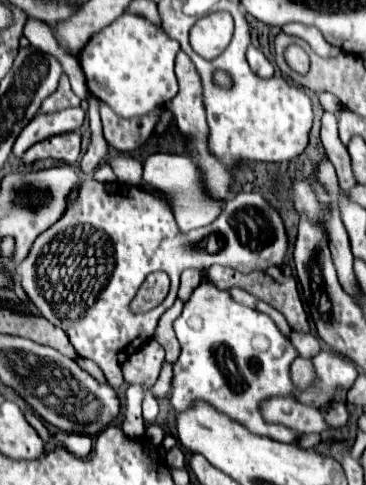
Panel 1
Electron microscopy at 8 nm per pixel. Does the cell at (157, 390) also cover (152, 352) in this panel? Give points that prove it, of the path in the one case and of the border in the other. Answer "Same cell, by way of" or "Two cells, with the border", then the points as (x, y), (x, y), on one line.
Two cells, with the border (150, 388), (157, 382), (165, 360)

